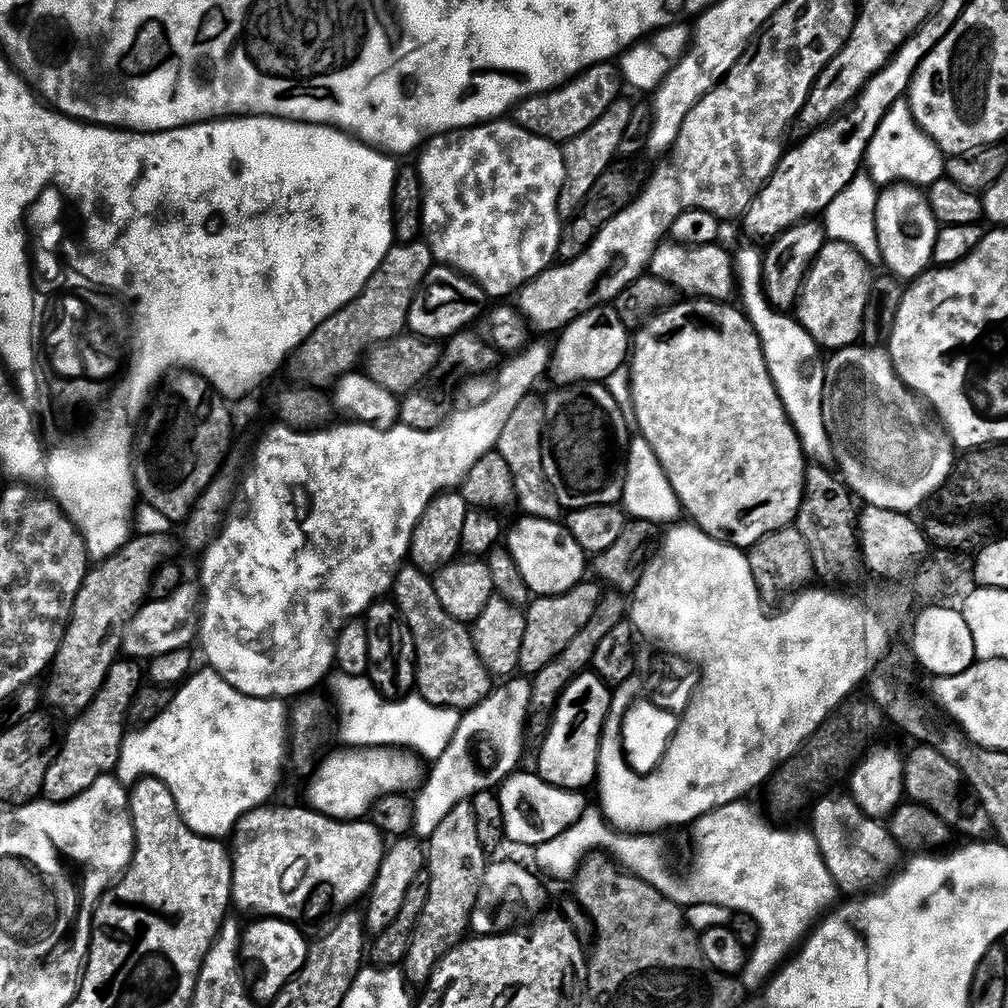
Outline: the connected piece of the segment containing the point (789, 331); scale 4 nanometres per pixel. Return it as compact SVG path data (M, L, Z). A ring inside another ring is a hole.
M746 248L740 252L737 251L734 263L739 279L742 281L743 311L748 321L754 326L758 338L764 343L764 357L766 366L770 370L770 378L798 434L800 444L804 448L804 455L817 465L831 465L831 460L834 460L834 449L830 434L826 430L826 418L824 417L825 353L817 344L816 339L800 325L799 319L777 312L771 302L765 298L763 255L760 250Z

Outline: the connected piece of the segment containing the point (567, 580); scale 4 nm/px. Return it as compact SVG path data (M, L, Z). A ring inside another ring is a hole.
M524 516L513 526L509 536L507 533L506 547L512 553L514 562L518 562L518 570L522 570L522 578L533 597L566 594L585 579L586 553L578 542L574 542L563 523Z

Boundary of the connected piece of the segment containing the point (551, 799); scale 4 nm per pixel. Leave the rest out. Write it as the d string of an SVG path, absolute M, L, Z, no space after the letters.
M524 771L513 772L498 788L504 819L504 835L516 844L530 844L530 846L538 847L542 843L548 843L572 826L585 809L586 801L584 801L583 793L552 787L535 771Z

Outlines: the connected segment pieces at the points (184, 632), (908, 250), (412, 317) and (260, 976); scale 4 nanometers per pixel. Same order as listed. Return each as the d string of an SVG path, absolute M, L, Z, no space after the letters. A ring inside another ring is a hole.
M185 582L170 598L149 599L128 623L122 649L125 657L136 662L150 662L170 650L188 648L197 639L202 617L202 588L199 583Z
M898 182L889 185L881 191L878 210L876 211L876 225L879 228L879 248L883 252L885 267L903 281L912 282L924 275L933 261L935 244L940 231L936 215L929 204L927 195L915 185Z
M434 266L426 274L414 302L410 306L407 331L433 342L444 342L463 332L485 311L486 297L473 280L460 275L453 268ZM448 336L448 338L447 338ZM445 339L445 340L444 340Z
M260 918L255 922L257 924L243 929L240 937L239 958L242 975L250 989L252 999L257 1005L268 1006L302 970L308 957L310 940L304 937L307 935L297 925L288 920Z

